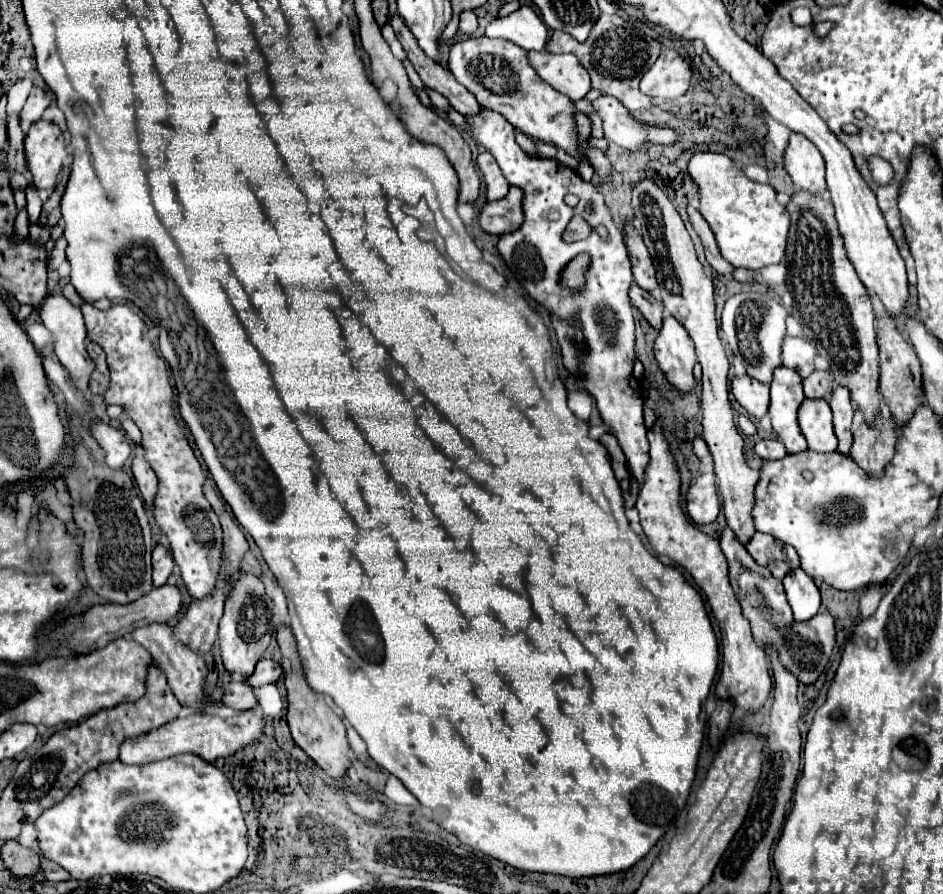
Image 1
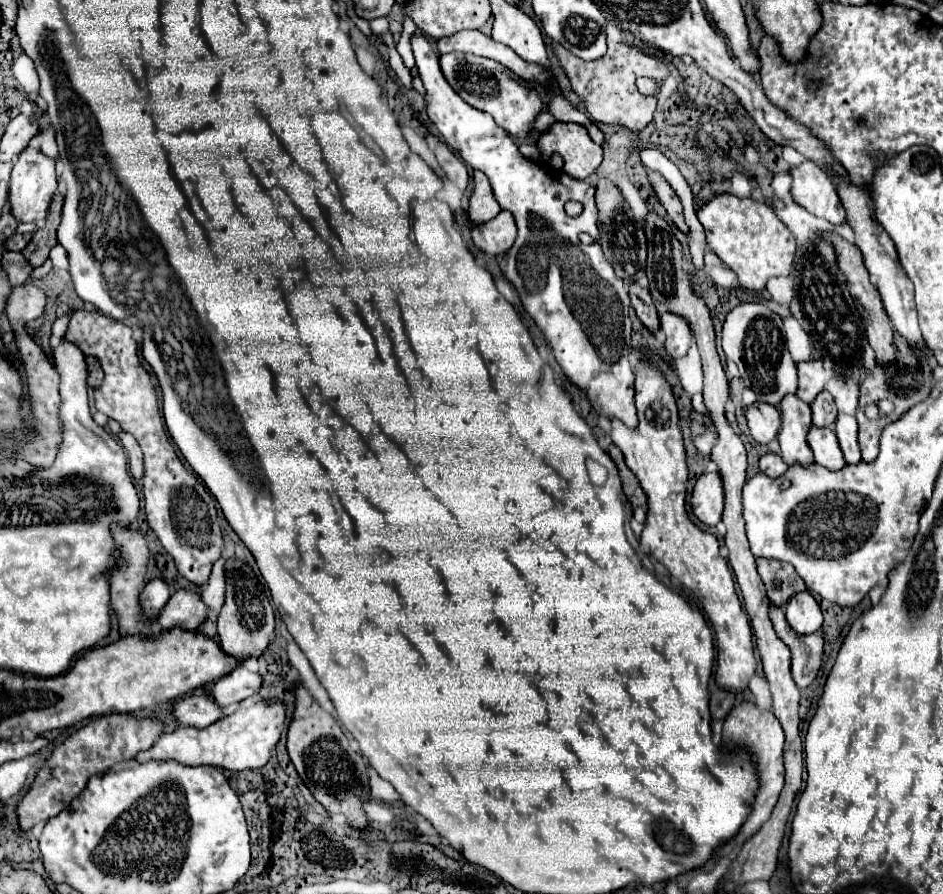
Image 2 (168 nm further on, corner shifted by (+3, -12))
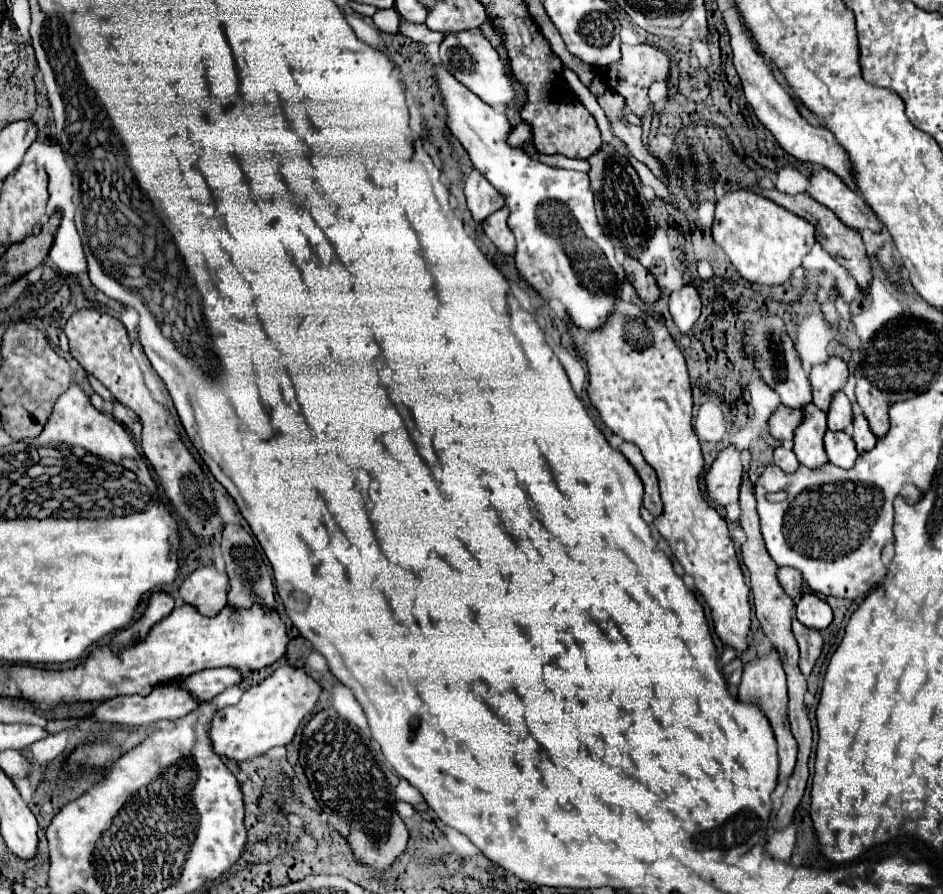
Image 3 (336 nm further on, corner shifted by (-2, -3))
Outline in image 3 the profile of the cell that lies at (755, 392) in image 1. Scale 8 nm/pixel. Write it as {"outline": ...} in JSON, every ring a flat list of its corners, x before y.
{"outline":[[780,406,772,416,770,416,770,434,778,440,792,440,794,438,794,430,802,424,804,414,796,412,792,408]]}

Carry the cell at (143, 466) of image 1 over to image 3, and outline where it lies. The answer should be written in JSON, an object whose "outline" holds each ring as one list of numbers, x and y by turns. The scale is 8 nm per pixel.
{"outline":[[112,400,112,416,122,422,134,438,140,438,140,432,142,432,142,424,140,424,140,418,136,416,136,412,132,412,128,406,120,404,118,400]]}

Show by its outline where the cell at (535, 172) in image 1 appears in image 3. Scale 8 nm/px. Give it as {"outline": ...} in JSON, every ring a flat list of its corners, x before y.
{"outline":[[442,64,436,68,448,112,448,128,468,150,474,168,506,200,506,208,510,210,508,226,518,242,514,258,520,274,544,300,556,298,580,330,596,330,614,308,616,282,624,280,624,270,616,262,612,242,596,220,588,174,550,168,532,160,522,148,510,148,506,144,512,128,508,118,468,92]]}

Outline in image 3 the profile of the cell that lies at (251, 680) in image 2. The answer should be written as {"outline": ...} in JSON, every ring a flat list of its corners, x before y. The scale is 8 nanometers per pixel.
{"outline":[[212,668,212,670,202,670,188,678,178,680,178,686,190,692,198,702,210,702,224,688,232,684,240,684,240,680,242,676,234,668]]}

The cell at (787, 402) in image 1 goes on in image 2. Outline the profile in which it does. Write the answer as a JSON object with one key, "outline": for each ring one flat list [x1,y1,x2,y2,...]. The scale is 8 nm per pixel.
{"outline":[[785,395,777,405,781,413,781,429,777,441,781,445,781,457,787,465,813,463,813,453,807,445,807,429,811,427,811,409,799,401,797,395]]}

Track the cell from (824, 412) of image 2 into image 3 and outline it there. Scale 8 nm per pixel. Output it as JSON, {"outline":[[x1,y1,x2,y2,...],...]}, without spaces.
{"outline":[[838,392,832,400,832,408,828,410,828,428,846,430,852,424,852,402,844,392]]}

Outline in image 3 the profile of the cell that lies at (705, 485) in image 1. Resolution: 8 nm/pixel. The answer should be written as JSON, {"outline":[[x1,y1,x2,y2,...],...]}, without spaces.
{"outline":[[728,446,706,472,706,486,712,502,720,506,738,502,744,474,746,468,742,464,742,450,738,450,736,446]]}

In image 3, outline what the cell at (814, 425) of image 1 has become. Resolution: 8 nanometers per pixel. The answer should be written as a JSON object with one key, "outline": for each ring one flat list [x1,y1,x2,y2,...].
{"outline":[[828,430,826,438,824,438,824,446,826,446,826,454,832,464,846,468,846,470,854,466,858,452,856,452,856,444,854,444,852,436,848,436,846,432]]}

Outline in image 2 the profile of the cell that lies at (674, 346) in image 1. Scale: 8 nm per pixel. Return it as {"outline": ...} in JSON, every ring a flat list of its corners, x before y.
{"outline":[[671,313,661,315,661,329,665,333,665,351,675,361,687,355,691,345,691,331,683,317,675,317]]}

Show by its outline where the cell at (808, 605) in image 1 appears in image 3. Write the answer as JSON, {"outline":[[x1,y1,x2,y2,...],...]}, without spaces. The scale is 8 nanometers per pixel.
{"outline":[[804,594,796,606,798,620,814,630,826,630,832,622,832,608,816,594]]}

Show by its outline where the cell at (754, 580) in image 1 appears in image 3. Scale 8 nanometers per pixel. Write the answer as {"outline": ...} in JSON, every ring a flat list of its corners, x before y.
{"outline":[[798,620,792,622,792,632,800,646,800,670,804,676,808,676,822,652,822,636,814,628,804,628,804,624]]}

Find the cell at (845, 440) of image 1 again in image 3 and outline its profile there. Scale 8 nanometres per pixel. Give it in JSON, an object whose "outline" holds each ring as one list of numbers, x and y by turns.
{"outline":[[854,416,854,424,852,424,852,426,854,426,854,428,852,428,852,438,854,438,854,442,856,442,858,452,864,454,864,452,872,450,872,448,876,446,878,438,876,438,874,432,870,430,866,416]]}

